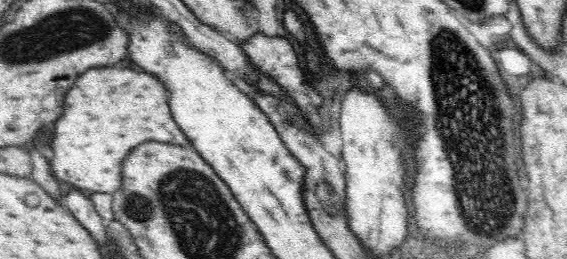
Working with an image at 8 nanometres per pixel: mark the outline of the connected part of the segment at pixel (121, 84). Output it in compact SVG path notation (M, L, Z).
M117 67L89 69L73 83L73 89L85 95L65 99L64 111L54 120L51 147L55 155L49 162L55 177L75 189L113 195L121 187L122 163L134 147L147 141L188 144L170 112L167 88L152 72Z

